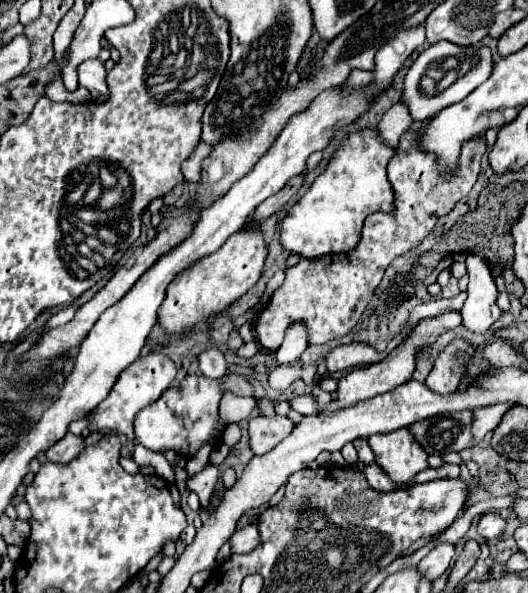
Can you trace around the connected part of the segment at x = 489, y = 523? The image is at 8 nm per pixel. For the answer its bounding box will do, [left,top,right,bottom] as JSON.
[477,512,505,540]

